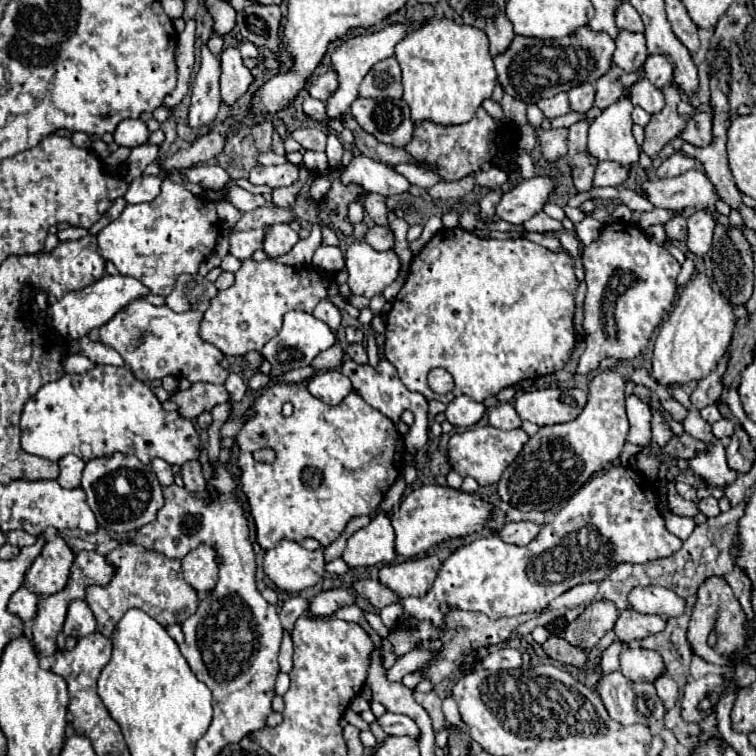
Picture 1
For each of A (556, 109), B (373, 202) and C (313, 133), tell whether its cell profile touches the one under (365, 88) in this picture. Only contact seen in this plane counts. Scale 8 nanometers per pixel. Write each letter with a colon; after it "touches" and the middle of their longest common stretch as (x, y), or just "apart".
A: apart
B: apart
C: apart

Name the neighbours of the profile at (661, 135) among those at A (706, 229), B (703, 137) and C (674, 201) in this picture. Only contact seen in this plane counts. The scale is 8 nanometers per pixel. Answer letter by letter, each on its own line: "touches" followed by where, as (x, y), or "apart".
A: apart
B: touches (683, 130)
C: apart

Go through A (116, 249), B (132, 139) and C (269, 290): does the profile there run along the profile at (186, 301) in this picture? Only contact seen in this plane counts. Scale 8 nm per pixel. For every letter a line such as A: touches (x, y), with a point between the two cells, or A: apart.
A: touches (177, 278)
B: apart
C: touches (210, 300)

